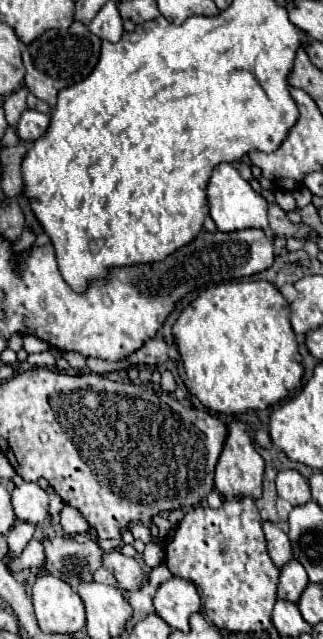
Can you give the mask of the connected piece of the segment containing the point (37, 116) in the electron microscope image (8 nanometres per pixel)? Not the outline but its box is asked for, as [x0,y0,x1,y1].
[16,110,50,142]

